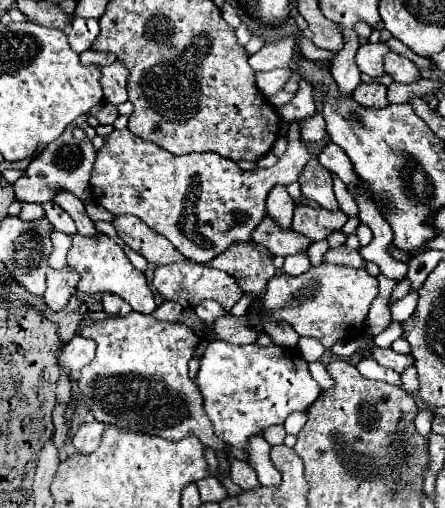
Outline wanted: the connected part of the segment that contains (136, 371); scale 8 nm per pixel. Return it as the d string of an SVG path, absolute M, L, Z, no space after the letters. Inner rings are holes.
M132 311L126 317L98 321L96 325L86 327L82 335L94 339L98 345L96 357L82 369L78 379L82 397L98 421L170 441L198 437L204 447L226 453L234 483L244 491L260 487L256 471L246 461L238 461L228 453L226 443L216 439L212 423L202 411L202 395L188 377L188 361L200 339L186 323L158 321L152 315Z

